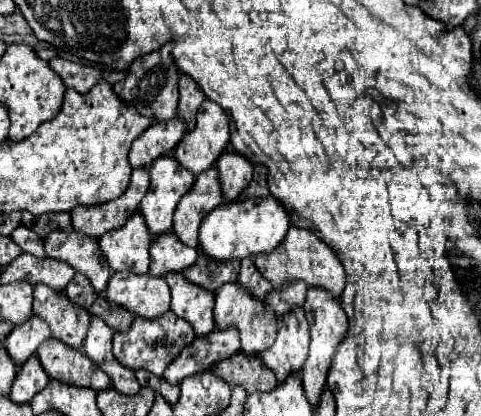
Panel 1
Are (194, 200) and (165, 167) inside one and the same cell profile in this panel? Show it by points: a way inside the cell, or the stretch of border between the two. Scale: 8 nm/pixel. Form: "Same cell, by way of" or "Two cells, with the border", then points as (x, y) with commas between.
Two cells, with the border (171, 231), (176, 206), (179, 204), (182, 196), (187, 194), (190, 188), (192, 188), (196, 175)

